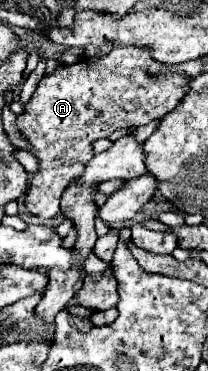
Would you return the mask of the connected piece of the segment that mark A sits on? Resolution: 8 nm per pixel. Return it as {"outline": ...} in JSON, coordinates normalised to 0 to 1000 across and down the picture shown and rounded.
{"outline":[[[548,124],[490,156],[413,156],[365,173],[279,173],[250,199],[202,205],[173,232],[173,248],[115,286],[115,302],[77,318],[77,340],[106,372],[144,388],[144,410],[183,431],[183,464],[154,469],[144,501],[125,518],[125,561],[192,582],[250,588],[288,571],[288,528],[327,491],[356,474],[404,464],[413,442],[442,431],[442,383],[481,372],[519,372],[548,350],[625,345],[625,340],[692,340],[750,318],[798,313],[865,280],[865,270],[904,253],[904,221],[923,205],[856,205],[856,199],[760,199],[731,205],[712,178],[731,173],[731,140],[712,129],[635,129],[635,124]]]}

